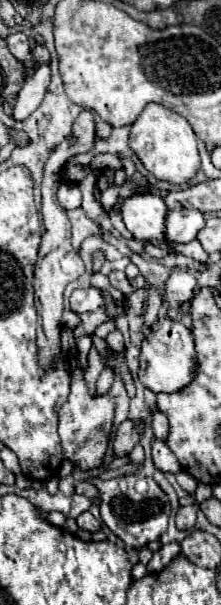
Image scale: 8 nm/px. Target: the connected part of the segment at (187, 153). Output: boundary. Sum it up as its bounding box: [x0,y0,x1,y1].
[129,103,201,185]

